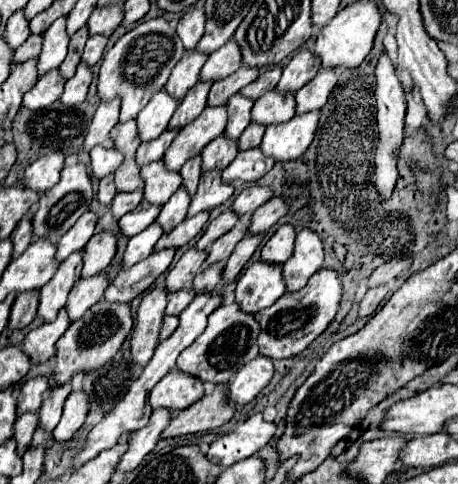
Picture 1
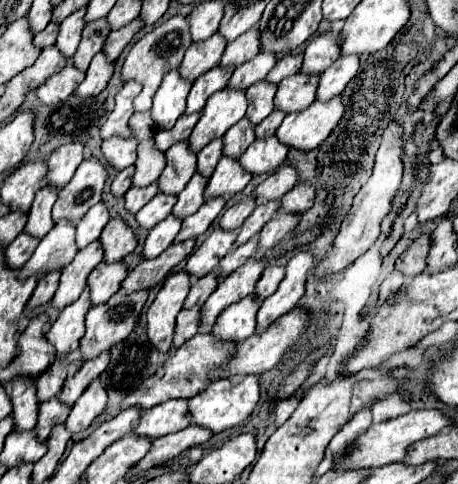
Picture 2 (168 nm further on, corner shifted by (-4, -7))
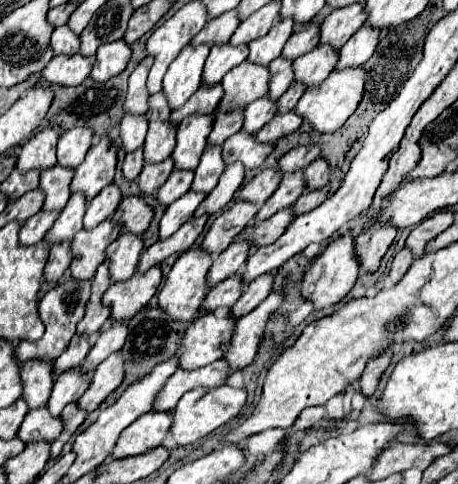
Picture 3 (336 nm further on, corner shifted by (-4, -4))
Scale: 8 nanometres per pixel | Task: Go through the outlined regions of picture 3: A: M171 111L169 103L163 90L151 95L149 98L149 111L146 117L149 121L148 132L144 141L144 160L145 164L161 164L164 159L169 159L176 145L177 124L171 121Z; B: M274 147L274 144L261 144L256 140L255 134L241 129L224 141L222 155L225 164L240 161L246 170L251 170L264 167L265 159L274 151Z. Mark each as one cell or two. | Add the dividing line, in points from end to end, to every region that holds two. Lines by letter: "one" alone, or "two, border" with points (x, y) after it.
A: one
B: one

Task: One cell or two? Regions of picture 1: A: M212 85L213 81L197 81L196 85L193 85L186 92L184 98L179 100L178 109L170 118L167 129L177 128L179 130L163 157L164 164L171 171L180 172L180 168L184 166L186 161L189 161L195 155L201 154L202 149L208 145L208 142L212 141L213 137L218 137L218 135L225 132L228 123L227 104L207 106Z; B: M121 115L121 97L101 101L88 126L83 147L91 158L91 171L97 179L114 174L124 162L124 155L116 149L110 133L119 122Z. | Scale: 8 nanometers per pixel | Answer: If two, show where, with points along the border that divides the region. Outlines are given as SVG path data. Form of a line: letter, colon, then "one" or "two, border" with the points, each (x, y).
A: two, border (207, 106), (193, 119), (179, 130)
B: two, border (114, 146), (106, 148), (96, 144), (89, 152)

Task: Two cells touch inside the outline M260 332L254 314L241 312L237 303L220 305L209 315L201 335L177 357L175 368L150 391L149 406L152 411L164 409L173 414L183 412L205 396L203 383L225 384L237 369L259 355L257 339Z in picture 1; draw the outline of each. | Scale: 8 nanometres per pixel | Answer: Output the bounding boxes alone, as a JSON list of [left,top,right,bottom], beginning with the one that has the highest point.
[[175,303,260,384],[149,368,204,414]]

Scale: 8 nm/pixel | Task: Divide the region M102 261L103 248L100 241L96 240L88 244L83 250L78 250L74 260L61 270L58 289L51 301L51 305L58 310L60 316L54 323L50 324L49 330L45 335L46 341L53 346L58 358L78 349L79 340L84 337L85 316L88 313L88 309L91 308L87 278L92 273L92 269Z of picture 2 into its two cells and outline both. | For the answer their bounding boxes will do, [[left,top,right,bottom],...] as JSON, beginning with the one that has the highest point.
[[51,240,103,312],[45,289,90,358]]

